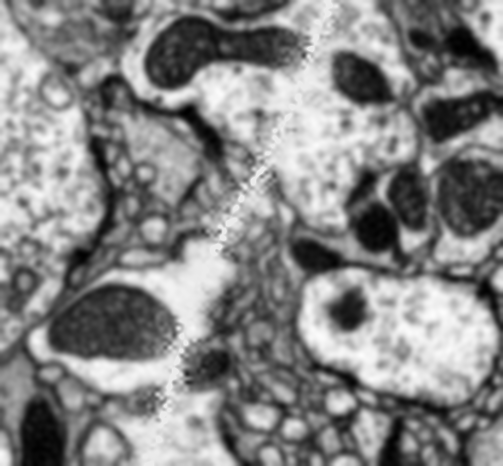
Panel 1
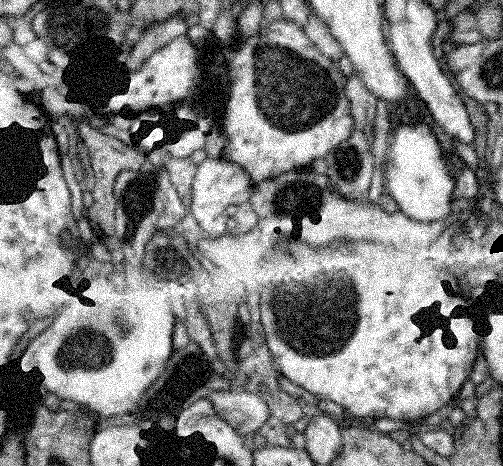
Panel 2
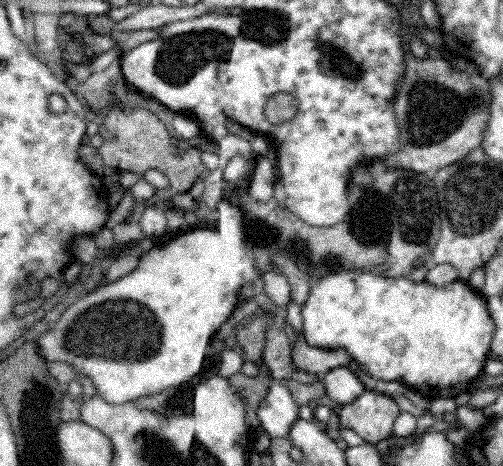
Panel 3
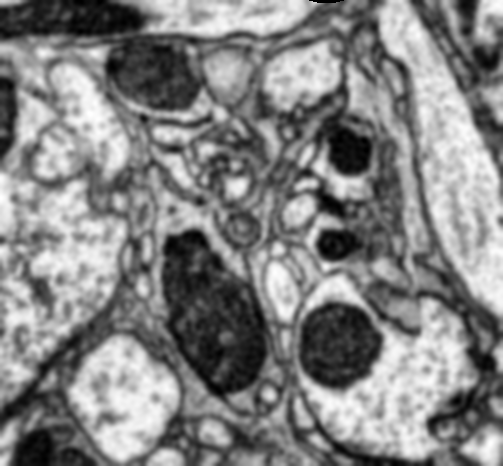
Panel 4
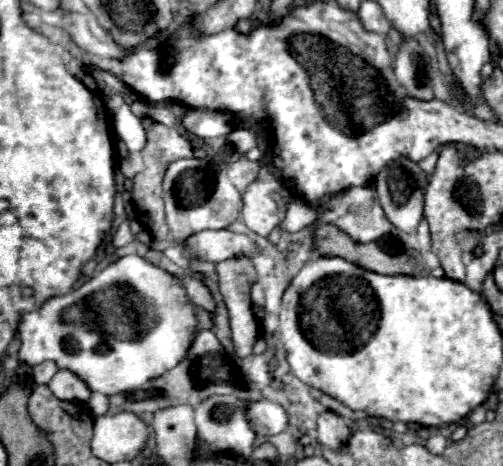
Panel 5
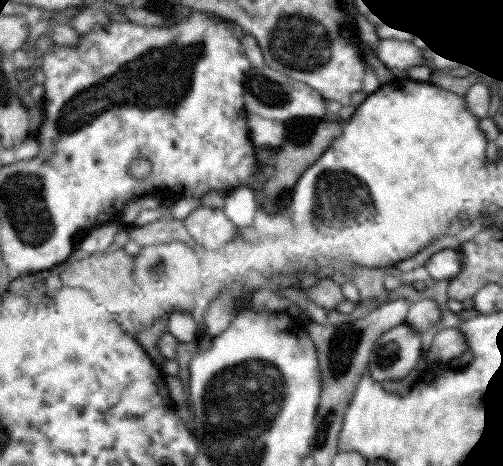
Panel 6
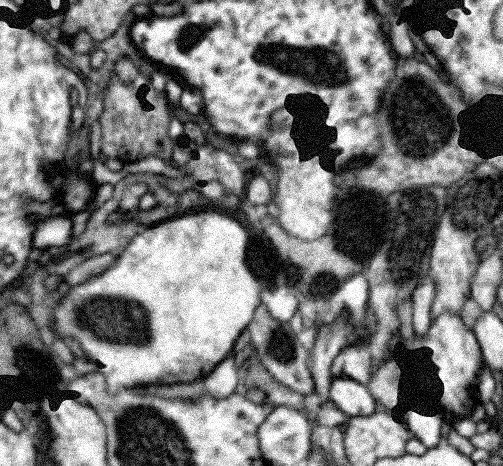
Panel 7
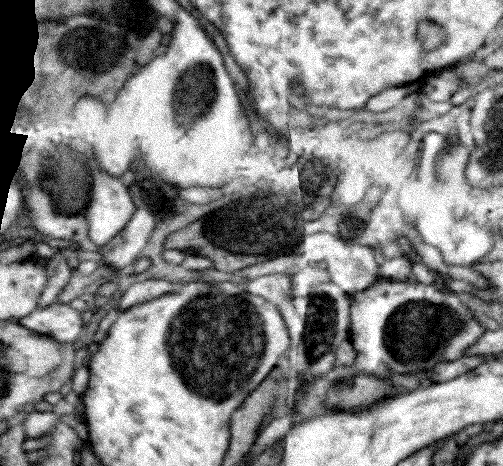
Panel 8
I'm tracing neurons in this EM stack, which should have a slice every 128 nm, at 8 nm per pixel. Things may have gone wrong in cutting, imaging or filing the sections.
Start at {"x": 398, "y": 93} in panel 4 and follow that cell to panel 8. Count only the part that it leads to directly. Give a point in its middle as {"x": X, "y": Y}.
{"x": 447, "y": 371}

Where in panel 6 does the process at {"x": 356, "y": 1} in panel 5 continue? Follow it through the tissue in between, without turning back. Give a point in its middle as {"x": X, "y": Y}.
{"x": 62, "y": 34}

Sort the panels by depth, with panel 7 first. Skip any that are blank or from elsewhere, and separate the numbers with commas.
7, 3, 1, 6, 5, 2, 8, 4

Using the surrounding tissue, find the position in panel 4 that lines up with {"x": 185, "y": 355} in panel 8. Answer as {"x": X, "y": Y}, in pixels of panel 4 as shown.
{"x": 356, "y": 379}

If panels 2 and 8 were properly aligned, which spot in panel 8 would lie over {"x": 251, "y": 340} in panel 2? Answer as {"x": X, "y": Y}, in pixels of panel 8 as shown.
{"x": 192, "y": 266}

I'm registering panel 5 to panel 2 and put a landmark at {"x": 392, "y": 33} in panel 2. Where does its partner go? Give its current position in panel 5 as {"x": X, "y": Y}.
{"x": 448, "y": 43}

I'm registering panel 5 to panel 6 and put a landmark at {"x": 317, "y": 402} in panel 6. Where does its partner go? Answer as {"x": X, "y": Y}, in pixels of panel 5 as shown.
{"x": 160, "y": 373}

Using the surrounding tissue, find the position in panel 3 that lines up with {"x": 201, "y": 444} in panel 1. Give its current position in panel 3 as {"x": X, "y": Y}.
{"x": 202, "y": 438}

